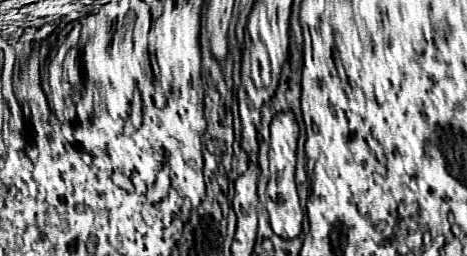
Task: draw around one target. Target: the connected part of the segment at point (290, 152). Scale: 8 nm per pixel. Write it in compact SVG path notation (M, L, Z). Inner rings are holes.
M291 110L279 112L273 118L271 134L273 134L271 136L273 150L269 150L269 162L271 162L271 154L273 154L273 162L271 162L273 178L269 178L266 189L267 212L271 218L273 232L285 240L293 240L303 230L303 210L299 206L299 196L297 196L297 188L295 188L295 150L297 150L297 138L299 138L299 124L295 120L295 114Z

